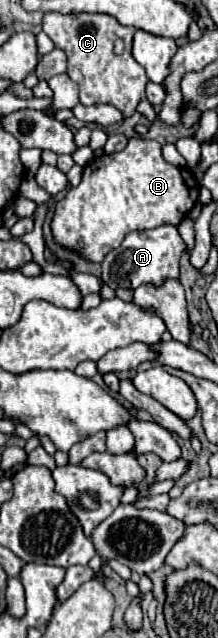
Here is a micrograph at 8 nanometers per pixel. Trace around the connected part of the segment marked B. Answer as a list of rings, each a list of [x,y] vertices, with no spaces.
[[[129,138],[121,152],[101,154],[87,162],[81,184],[69,188],[65,198],[57,202],[51,222],[55,240],[65,248],[79,250],[91,262],[103,262],[107,252],[115,250],[129,232],[157,228],[167,222],[179,224],[199,196],[199,182],[191,176],[189,190],[185,172],[185,168],[163,160],[157,140]]]

